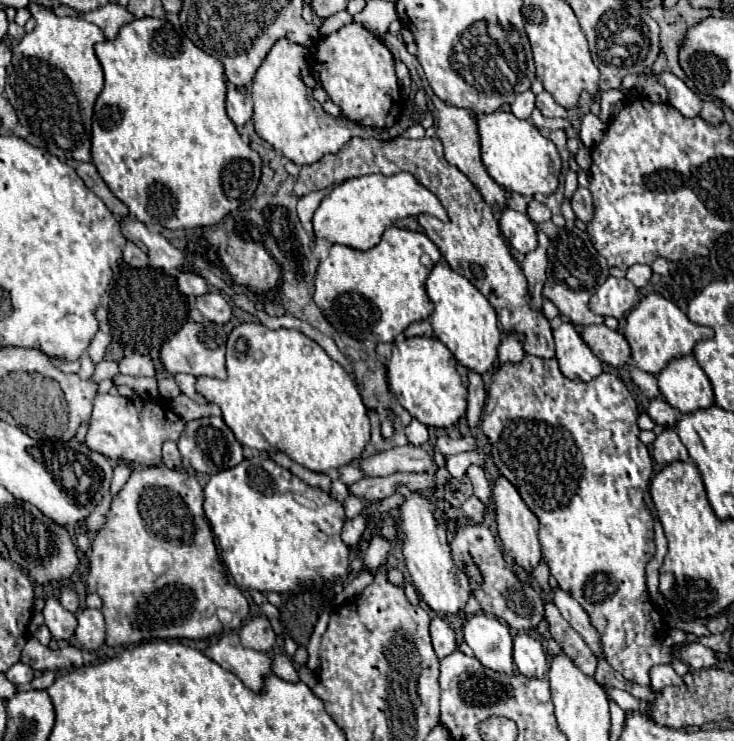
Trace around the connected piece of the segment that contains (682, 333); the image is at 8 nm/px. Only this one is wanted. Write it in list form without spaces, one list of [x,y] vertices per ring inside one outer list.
[[[650,294],[642,298],[640,304],[628,314],[624,336],[632,348],[632,360],[636,362],[636,366],[648,374],[658,376],[672,360],[692,354],[700,340],[712,338],[714,330],[692,324],[688,316],[674,302],[658,294]]]

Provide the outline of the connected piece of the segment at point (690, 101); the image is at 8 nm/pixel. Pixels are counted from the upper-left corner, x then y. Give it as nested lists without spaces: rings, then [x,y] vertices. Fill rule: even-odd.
[[[664,72],[662,74],[662,84],[666,86],[668,90],[668,102],[680,110],[684,116],[692,118],[692,116],[698,116],[700,114],[700,108],[702,108],[702,100],[684,84],[684,80],[680,80],[678,76],[674,76],[672,72]]]

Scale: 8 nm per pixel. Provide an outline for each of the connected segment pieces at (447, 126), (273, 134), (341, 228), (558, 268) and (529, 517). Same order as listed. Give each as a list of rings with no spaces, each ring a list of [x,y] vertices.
[[[387,32],[384,38],[382,38],[382,41],[391,51],[395,59],[402,60],[402,62],[408,66],[411,79],[415,82],[417,87],[425,91],[428,104],[432,107],[436,134],[438,134],[438,138],[440,138],[442,144],[444,144],[444,158],[446,158],[452,166],[456,166],[462,174],[468,176],[468,180],[476,186],[476,190],[480,192],[480,196],[484,198],[484,202],[486,202],[488,206],[500,206],[500,208],[504,208],[504,206],[506,206],[506,192],[488,176],[488,172],[486,172],[486,168],[484,168],[484,164],[482,164],[482,152],[480,152],[480,144],[478,144],[478,124],[476,124],[474,114],[472,114],[470,110],[464,110],[464,108],[448,106],[448,104],[444,104],[444,102],[434,94],[434,90],[430,88],[430,84],[428,84],[428,80],[425,78],[422,66],[418,64],[418,60],[416,60],[416,56],[412,56],[406,48],[400,52],[400,48],[406,46],[401,39]]]
[[[280,40],[274,44],[274,48],[268,52],[266,60],[258,68],[254,82],[252,82],[252,100],[254,100],[254,128],[256,134],[266,140],[276,152],[286,156],[296,166],[308,166],[316,164],[326,154],[336,154],[350,138],[376,138],[376,140],[390,140],[396,136],[402,136],[410,126],[420,122],[420,110],[410,112],[408,108],[402,112],[400,120],[394,122],[390,128],[370,128],[362,126],[352,120],[342,118],[320,118],[326,112],[320,104],[316,104],[310,98],[310,88],[300,80],[300,70],[306,64],[308,50],[296,44],[290,44],[288,40]]]
[[[400,172],[394,176],[368,174],[360,178],[350,178],[334,186],[332,192],[326,194],[320,206],[316,208],[312,226],[316,238],[328,240],[330,244],[342,244],[354,250],[370,250],[380,242],[382,232],[396,220],[404,216],[418,216],[422,212],[436,216],[442,222],[448,220],[446,210],[442,208],[438,198],[430,190],[420,186],[412,174],[408,172]]]
[[[576,226],[562,228],[558,236],[550,242],[546,272],[548,272],[548,280],[544,284],[544,296],[554,302],[554,306],[560,310],[562,316],[570,318],[570,322],[578,328],[584,328],[590,324],[604,324],[604,318],[596,316],[588,308],[588,300],[590,296],[594,296],[598,284],[608,278],[608,264],[596,252],[586,232],[578,230]]]
[[[498,476],[492,480],[492,498],[496,504],[496,514],[498,514],[498,520],[496,520],[498,522],[498,536],[502,538],[504,548],[516,560],[518,566],[522,566],[526,572],[532,572],[532,568],[542,558],[540,542],[538,542],[538,518],[530,512],[530,508],[526,508],[526,504],[522,504],[518,490],[504,476]]]

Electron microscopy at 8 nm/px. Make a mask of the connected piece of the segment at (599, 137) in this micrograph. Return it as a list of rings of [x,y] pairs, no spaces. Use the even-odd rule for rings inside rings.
[[[586,114],[582,118],[580,124],[580,140],[586,148],[594,148],[594,144],[600,144],[606,136],[606,124],[594,116],[594,114]]]

